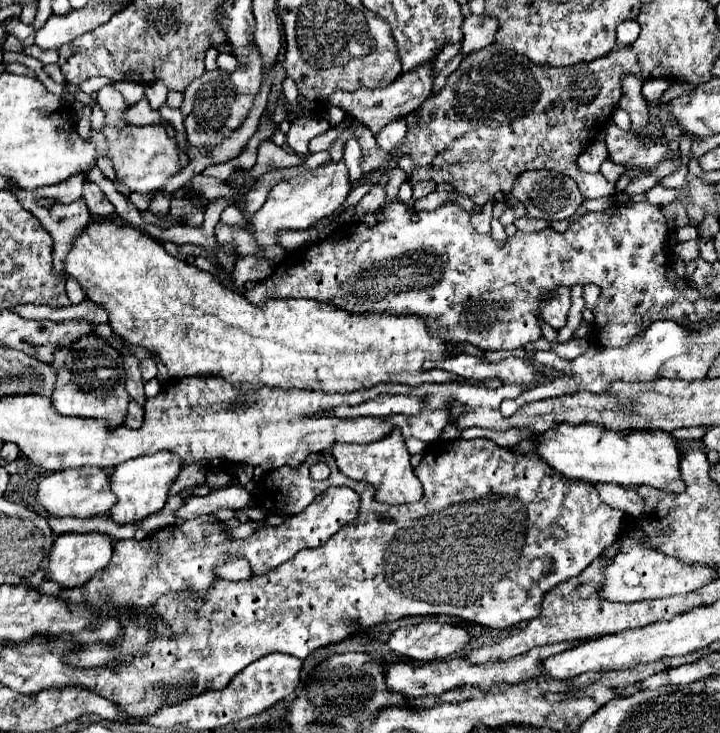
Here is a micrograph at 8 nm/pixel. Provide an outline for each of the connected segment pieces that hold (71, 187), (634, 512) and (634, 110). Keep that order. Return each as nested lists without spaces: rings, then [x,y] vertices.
[[[80,173],[78,175],[72,175],[66,181],[50,187],[50,193],[48,195],[56,197],[60,203],[76,201],[76,199],[82,197],[82,179],[84,179],[84,175],[80,175]]]
[[[596,485],[600,497],[610,507],[616,507],[620,511],[626,511],[632,517],[640,517],[644,513],[644,501],[638,497],[634,489],[626,489],[620,485]]]
[[[622,75],[622,99],[618,103],[632,119],[632,131],[640,133],[648,123],[646,99],[642,97],[642,79],[636,75]]]

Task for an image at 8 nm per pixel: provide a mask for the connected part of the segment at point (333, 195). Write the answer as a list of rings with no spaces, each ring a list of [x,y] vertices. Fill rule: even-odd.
[[[344,161],[330,163],[328,167],[318,167],[312,173],[300,175],[292,181],[284,181],[284,183],[278,183],[276,187],[272,187],[262,209],[256,211],[252,215],[252,219],[248,221],[248,231],[260,249],[264,249],[268,245],[276,245],[278,235],[282,231],[308,229],[308,227],[316,225],[320,219],[338,211],[342,207],[342,203],[346,201],[348,193],[350,193],[350,177],[348,177],[348,169],[346,169]]]

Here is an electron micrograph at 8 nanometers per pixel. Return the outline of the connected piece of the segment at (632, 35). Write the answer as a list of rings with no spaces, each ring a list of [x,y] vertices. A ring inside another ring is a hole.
[[[620,23],[616,27],[616,35],[618,35],[618,43],[620,45],[632,45],[636,41],[640,33],[640,25],[638,23]]]

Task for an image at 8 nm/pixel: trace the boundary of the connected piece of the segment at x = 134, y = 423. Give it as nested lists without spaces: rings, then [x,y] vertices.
[[[130,401],[130,407],[128,407],[128,417],[126,417],[126,425],[128,427],[134,427],[138,429],[142,425],[142,419],[144,419],[144,407],[138,403],[138,401]]]

